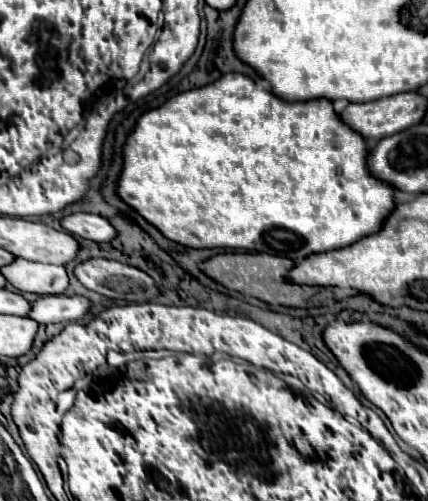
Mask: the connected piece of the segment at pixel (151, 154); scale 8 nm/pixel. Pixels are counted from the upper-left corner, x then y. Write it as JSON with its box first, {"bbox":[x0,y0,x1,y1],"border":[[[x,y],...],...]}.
{"bbox":[118,72,396,262],"border":[[[228,72],[212,84],[202,88],[194,88],[170,98],[160,108],[154,108],[140,116],[134,132],[128,136],[124,148],[124,168],[118,180],[118,194],[120,198],[132,206],[140,216],[144,216],[150,224],[154,224],[164,236],[174,242],[180,242],[190,248],[246,248],[250,252],[266,252],[276,256],[292,258],[294,262],[302,262],[310,252],[328,252],[342,246],[348,246],[362,236],[370,236],[380,232],[386,216],[394,212],[396,206],[396,188],[384,180],[378,180],[368,170],[368,144],[362,134],[340,120],[340,114],[334,112],[332,102],[328,98],[312,98],[312,100],[298,100],[288,102],[272,92],[258,88],[252,78],[238,72]]]}

